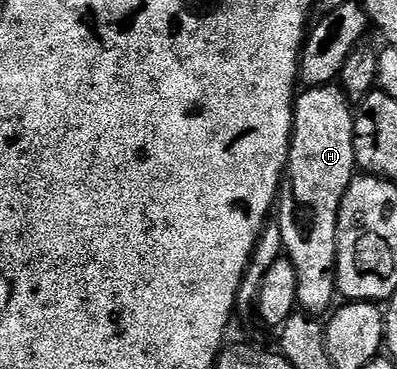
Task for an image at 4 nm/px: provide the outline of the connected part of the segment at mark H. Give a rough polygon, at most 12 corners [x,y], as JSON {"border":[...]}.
{"border":[[335,83],[295,99],[277,198],[298,308],[337,297],[355,115]]}

